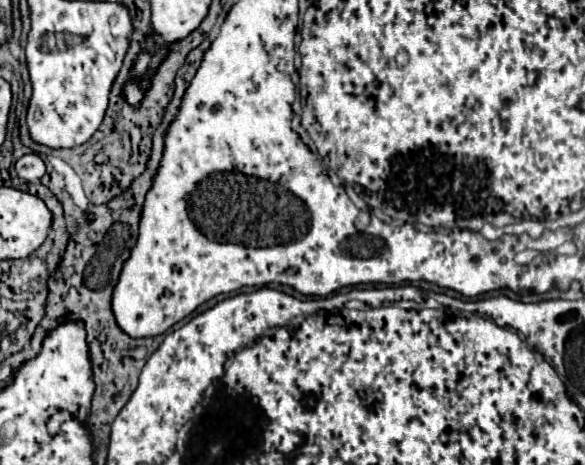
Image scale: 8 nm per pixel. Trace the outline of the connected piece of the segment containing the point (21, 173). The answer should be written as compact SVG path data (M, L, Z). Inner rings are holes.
M35 153L27 154L16 161L15 170L20 180L36 182L44 176L44 162Z

